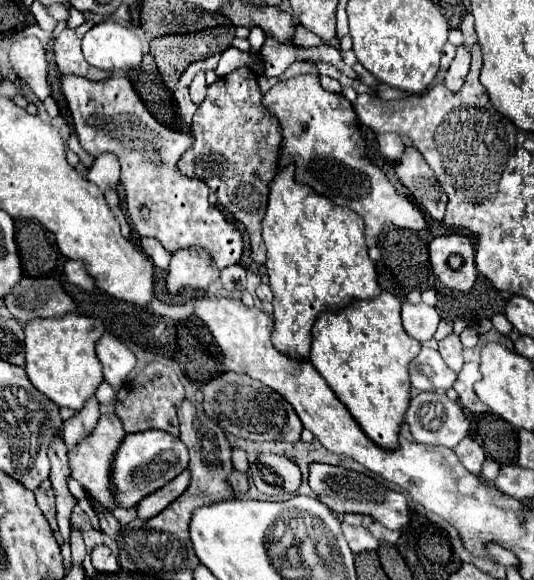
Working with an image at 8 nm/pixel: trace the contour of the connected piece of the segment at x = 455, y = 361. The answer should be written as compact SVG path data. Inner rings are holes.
M450 334L444 340L440 340L438 342L438 352L440 352L440 356L444 358L444 362L448 364L450 370L454 370L454 372L462 370L462 364L464 364L462 344L460 344L460 338L456 334Z

